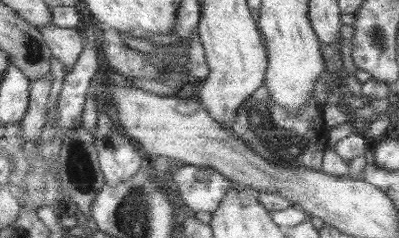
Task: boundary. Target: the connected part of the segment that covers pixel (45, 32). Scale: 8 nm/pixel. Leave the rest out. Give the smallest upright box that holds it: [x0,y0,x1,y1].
[39,23,84,73]

